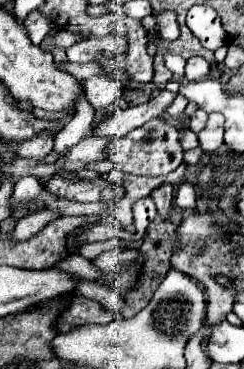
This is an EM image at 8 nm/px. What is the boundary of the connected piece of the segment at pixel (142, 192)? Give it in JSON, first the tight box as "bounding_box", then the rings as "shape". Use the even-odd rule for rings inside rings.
{"bounding_box":[99,164,187,226],"shape":[[[181,164],[179,170],[173,170],[167,176],[133,176],[133,174],[123,174],[119,170],[111,170],[109,174],[99,174],[101,178],[117,184],[123,188],[123,196],[117,200],[115,204],[115,218],[121,226],[129,226],[133,224],[133,220],[129,220],[129,210],[131,206],[139,200],[139,198],[147,198],[155,188],[159,188],[163,182],[171,182],[173,186],[177,186],[183,180],[183,174],[187,170],[187,164]]]}

